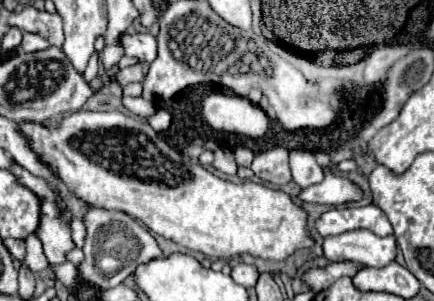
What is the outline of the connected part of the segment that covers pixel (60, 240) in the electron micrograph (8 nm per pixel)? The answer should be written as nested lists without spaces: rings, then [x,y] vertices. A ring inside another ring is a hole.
[[[54,200],[54,206],[46,210],[42,218],[44,220],[34,234],[40,238],[48,262],[52,266],[66,262],[66,254],[76,248],[72,242],[72,230],[70,230],[70,220],[72,220],[70,208],[64,208],[64,212],[56,210],[56,200]],[[54,212],[56,212],[56,224],[50,224],[50,218],[54,218]]]

